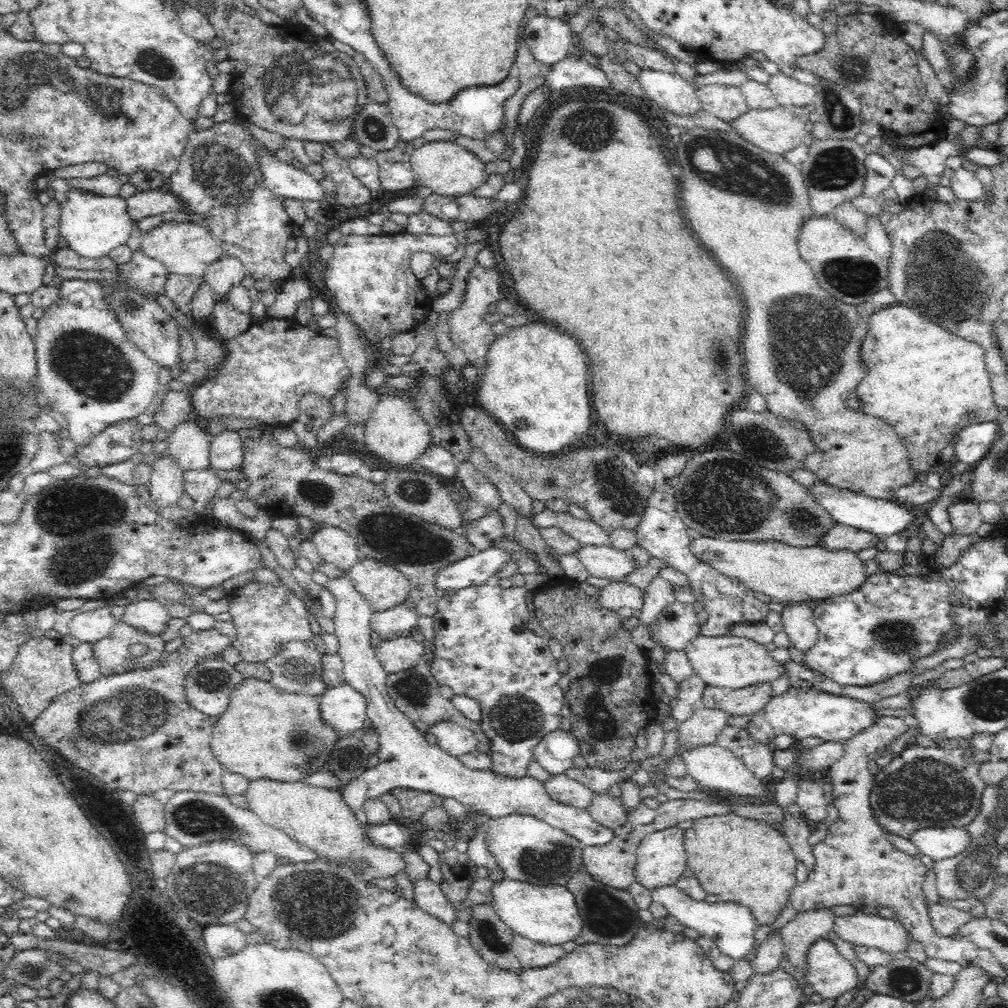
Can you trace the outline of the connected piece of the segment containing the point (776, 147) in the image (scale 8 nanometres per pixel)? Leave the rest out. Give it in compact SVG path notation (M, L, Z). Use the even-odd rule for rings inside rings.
M782 108L748 109L729 123L735 134L772 154L785 155L806 136L804 123Z

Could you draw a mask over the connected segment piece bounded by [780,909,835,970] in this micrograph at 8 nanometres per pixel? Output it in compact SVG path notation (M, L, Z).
M830 910L804 911L798 913L792 920L781 927L782 942L784 942L785 946L783 954L798 970L805 970L805 967L808 966L806 954L810 950L810 946L819 938L826 937L828 932L833 930L834 919L835 915Z

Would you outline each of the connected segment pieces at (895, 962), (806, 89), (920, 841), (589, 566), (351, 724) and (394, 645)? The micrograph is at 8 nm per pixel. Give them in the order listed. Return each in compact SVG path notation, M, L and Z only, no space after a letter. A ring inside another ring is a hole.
M896 956L884 966L869 967L863 985L873 994L887 994L915 1003L927 997L934 972L910 957Z
M780 70L770 77L767 85L782 104L794 104L794 106L806 106L816 100L817 90L812 85L802 83Z
M936 827L915 830L910 842L926 856L934 861L952 858L966 850L970 844L970 835L965 827Z
M582 545L576 555L590 576L611 579L613 582L624 580L638 567L632 553L612 546Z
M346 682L325 691L320 711L324 723L338 736L352 735L355 730L369 725L366 698Z
M409 635L382 642L375 648L375 656L388 674L409 671L423 661L425 647Z

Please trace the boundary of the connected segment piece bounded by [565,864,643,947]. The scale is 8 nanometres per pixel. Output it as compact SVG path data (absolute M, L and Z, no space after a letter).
M584 864L580 866L575 875L565 885L574 894L584 926L589 927L602 937L599 940L588 940L588 942L598 942L619 947L627 945L634 938L634 935L638 934L643 922L638 916L639 909L627 890L612 889L605 884L600 884L588 874Z

